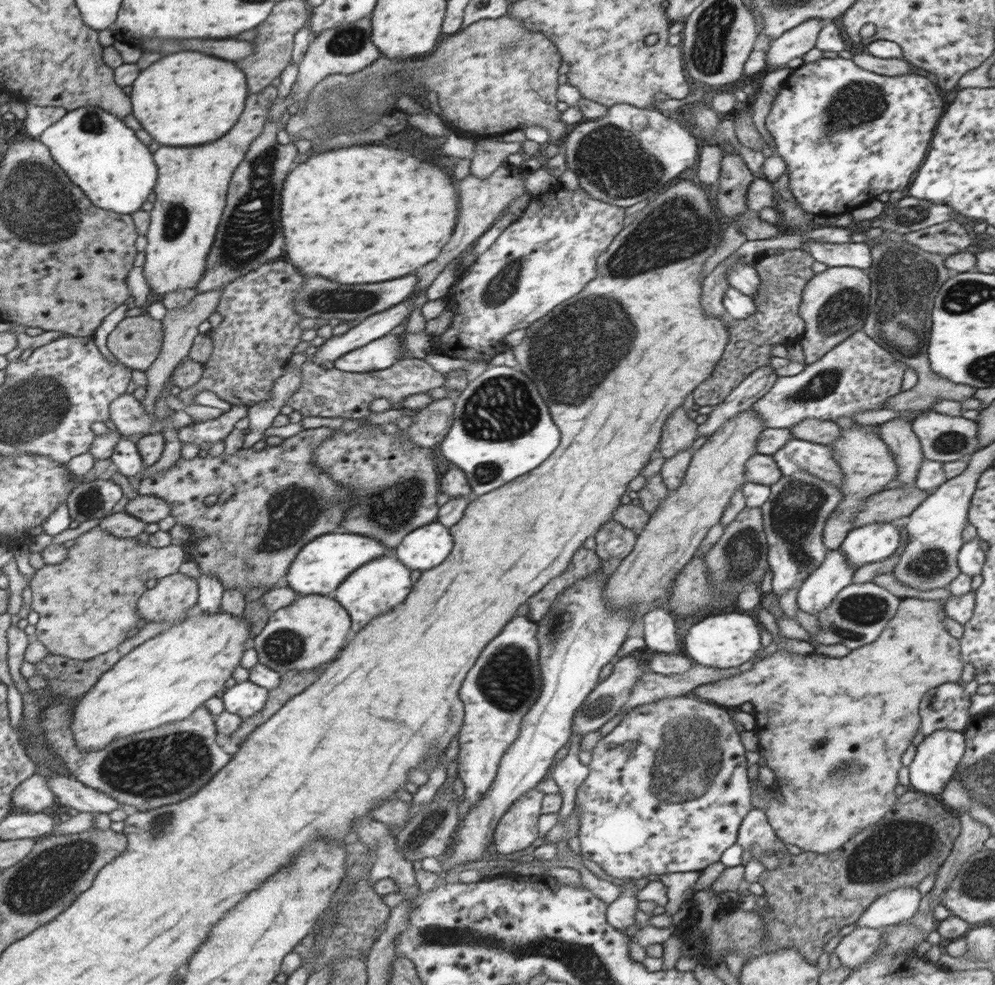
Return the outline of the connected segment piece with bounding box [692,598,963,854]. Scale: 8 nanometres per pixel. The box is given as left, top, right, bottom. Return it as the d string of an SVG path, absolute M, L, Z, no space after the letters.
M917 598L901 599L895 614L883 627L879 636L869 644L850 650L843 658L833 658L833 656L823 656L812 652L809 655L797 655L788 652L784 648L779 648L771 656L755 661L753 666L746 672L722 678L714 683L707 683L692 690L698 698L710 700L711 703L722 704L723 707L739 707L745 702L752 704L752 715L757 722L757 736L759 736L758 750L759 755L763 756L767 768L770 768L777 779L777 788L780 789L781 800L773 801L765 810L766 821L773 829L774 835L784 844L793 844L801 851L815 852L817 854L827 854L841 844L845 844L853 835L856 835L861 828L875 824L877 820L883 818L885 814L892 811L897 803L895 786L899 783L899 771L905 766L905 752L917 744L917 732L919 732L919 702L926 690L935 688L944 682L957 683L961 674L961 660L959 660L959 646L957 638L952 634L945 634L943 628L943 610L941 602L935 600L918 600Z

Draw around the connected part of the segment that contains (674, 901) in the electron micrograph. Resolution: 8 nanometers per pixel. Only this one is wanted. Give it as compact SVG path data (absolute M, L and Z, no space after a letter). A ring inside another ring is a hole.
M701 871L693 872L675 872L659 874L659 881L666 887L667 903L664 906L664 913L673 916L679 908L679 905L687 900L688 894L692 894L695 880L699 878Z

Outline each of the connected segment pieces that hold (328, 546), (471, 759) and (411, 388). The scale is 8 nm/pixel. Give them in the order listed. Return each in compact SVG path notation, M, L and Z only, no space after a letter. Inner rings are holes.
M328 533L320 535L317 540L306 544L299 552L285 576L285 585L295 590L300 596L322 595L333 596L341 584L352 575L357 568L385 556L389 551L381 543L359 534Z
M523 616L513 618L513 624L509 624L509 628L505 628L505 632L501 632L501 636L497 636L497 640L493 640L493 644L485 648L485 652L481 652L481 660L477 660L477 668L473 668L473 672L465 676L465 684L461 684L461 700L465 700L465 728L461 728L459 732L457 755L454 759L458 762L457 777L462 780L464 786L463 798L469 802L471 808L480 803L483 796L487 794L492 780L499 773L499 763L505 752L518 738L522 719L540 696L542 676L539 676L537 652L540 652L540 647L537 638L533 638L533 622L529 622Z
M401 358L389 368L369 372L345 372L339 369L327 369L311 362L305 362L301 369L303 380L297 392L286 400L286 405L300 412L304 417L320 416L323 418L360 419L371 414L369 402L383 398L390 408L401 409L406 396L432 392L441 387L444 376L435 371L423 359Z

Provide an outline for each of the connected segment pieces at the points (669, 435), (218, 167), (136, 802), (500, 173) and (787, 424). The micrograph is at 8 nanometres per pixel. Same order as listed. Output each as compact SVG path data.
M676 408L668 416L660 442L660 456L665 459L682 450L691 450L691 444L696 439L698 425L689 419L683 408Z
M269 86L258 93L250 93L249 104L245 112L241 114L239 124L229 132L229 136L223 136L221 140L215 140L213 144L197 146L197 148L169 148L163 146L154 152L158 166L159 178L154 190L156 201L150 211L151 222L145 249L146 260L143 265L144 273L152 286L153 293L165 296L168 292L179 289L195 289L197 283L203 278L209 253L212 251L213 243L216 242L217 232L224 212L228 206L228 191L233 176L236 175L237 167L244 162L248 156L248 150L257 138L264 134L271 107L277 99L277 87Z
M52 698L51 703L42 707L44 719L41 726L45 731L46 740L57 755L64 760L67 768L77 780L88 787L109 794L111 798L121 802L130 811L150 811L160 809L159 806L177 804L189 796L193 796L199 788L203 788L211 778L232 762L232 754L221 748L221 738L216 727L216 716L206 707L199 707L188 719L179 723L167 724L157 730L141 732L129 738L120 738L98 751L84 751L78 747L72 729L77 700Z
M497 168L485 180L475 178L470 175L465 176L463 180L457 182L457 192L461 192L461 216L457 216L457 228L453 228L453 240L449 240L449 244L445 244L445 248L441 248L441 256L437 256L437 260L433 260L433 264L425 264L425 268L421 268L421 272L417 274L417 284L412 290L412 294L425 290L433 279L453 260L457 254L463 252L468 244L475 242L483 232L489 229L494 222L502 215L503 208L508 205L511 200L525 193L524 180L526 171L516 168Z
M862 330L851 333L845 340L828 350L819 360L805 364L794 376L778 376L773 386L754 401L751 410L757 413L769 428L790 428L805 418L834 421L839 416L851 417L858 410L881 410L885 400L901 390L901 378L906 365L894 357L881 344L867 336Z

